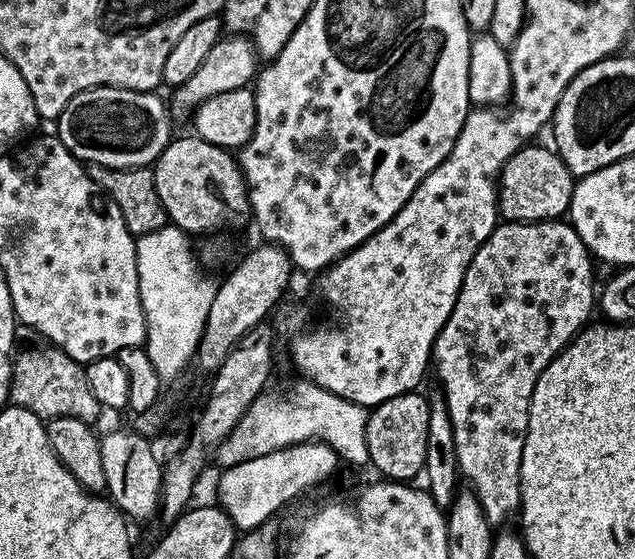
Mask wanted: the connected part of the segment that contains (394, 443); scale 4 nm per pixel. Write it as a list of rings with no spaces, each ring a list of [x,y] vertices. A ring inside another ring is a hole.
[[[417,391],[391,397],[369,411],[367,421],[367,453],[369,463],[378,471],[378,476],[389,481],[413,481],[425,469],[427,457],[427,421],[429,400]]]

